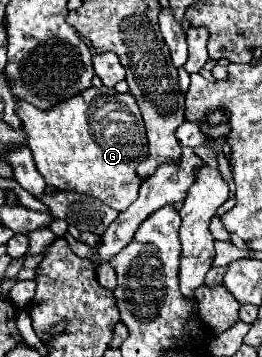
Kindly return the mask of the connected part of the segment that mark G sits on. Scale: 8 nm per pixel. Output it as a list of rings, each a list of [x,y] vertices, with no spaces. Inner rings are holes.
[[[90,87],[52,109],[38,109],[28,101],[16,103],[16,115],[26,131],[36,169],[58,191],[78,191],[98,197],[116,211],[124,211],[138,197],[138,155],[148,155],[146,129],[130,93]]]

